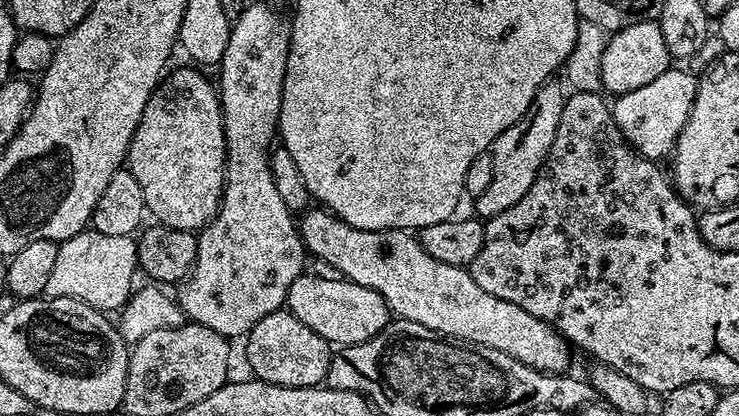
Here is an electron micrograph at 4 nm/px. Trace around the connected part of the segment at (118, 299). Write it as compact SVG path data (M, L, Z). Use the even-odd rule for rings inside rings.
M85 230L60 244L58 259L50 274L50 282L46 282L44 296L74 298L91 308L99 308L105 314L112 314L112 311L115 313L122 309L132 295L132 271L135 273L137 268L136 240L132 236Z

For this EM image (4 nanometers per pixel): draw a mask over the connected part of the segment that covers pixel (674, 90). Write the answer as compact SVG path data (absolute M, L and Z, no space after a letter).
M669 66L654 82L646 82L646 86L638 86L638 90L616 96L610 104L614 122L628 145L653 162L663 161L663 156L664 159L671 157L696 97L697 77L683 67L676 67L680 66Z

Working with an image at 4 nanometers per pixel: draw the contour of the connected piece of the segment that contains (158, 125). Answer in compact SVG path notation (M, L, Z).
M173 67L150 94L128 147L126 167L138 178L144 207L157 225L195 233L215 218L224 193L224 115L217 85L211 84L199 67L188 67L192 68Z

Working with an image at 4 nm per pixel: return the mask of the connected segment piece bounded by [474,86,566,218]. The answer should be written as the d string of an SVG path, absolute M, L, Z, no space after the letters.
M552 87L540 88L538 94L534 94L534 102L530 102L526 114L522 114L522 118L518 118L514 126L502 130L502 134L498 134L498 138L492 143L490 151L494 162L494 178L490 186L486 186L486 191L475 197L477 217L497 216L502 210L510 210L510 206L514 206L514 202L519 202L526 190L534 186L534 178L538 178L538 170L542 170L550 154L550 146L554 146L558 122L562 122L566 92L563 87Z

